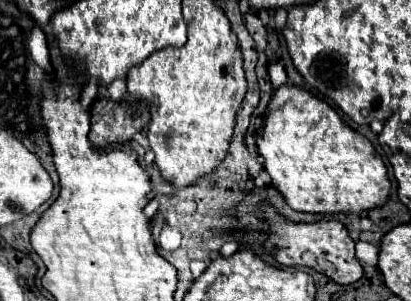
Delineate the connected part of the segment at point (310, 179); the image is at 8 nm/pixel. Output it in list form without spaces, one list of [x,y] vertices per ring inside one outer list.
[[[281,85],[273,91],[263,127],[257,137],[257,149],[259,155],[265,159],[263,167],[271,175],[273,185],[279,189],[279,193],[295,211],[361,213],[365,209],[379,207],[387,201],[391,183],[387,179],[387,169],[381,155],[367,141],[367,137],[351,129],[331,105],[327,105],[325,101],[321,101],[317,95],[313,95],[303,87]]]

